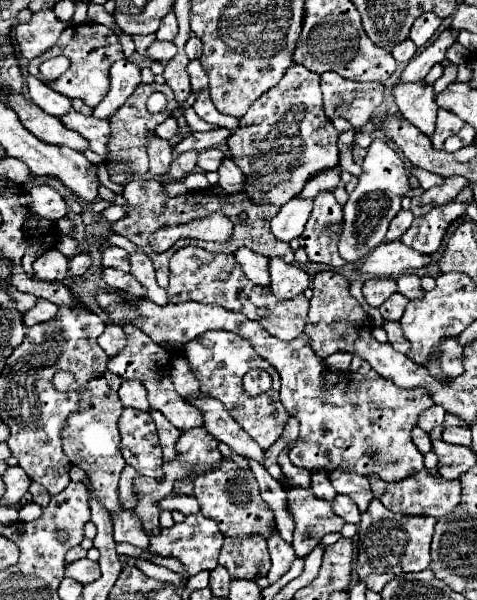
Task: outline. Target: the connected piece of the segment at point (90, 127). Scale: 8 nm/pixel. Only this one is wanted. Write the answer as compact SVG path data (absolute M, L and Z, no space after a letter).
M71 108L67 116L59 118L67 128L79 132L93 152L97 152L101 158L107 156L107 140L109 140L109 122L107 120L95 120L93 116L83 116Z

